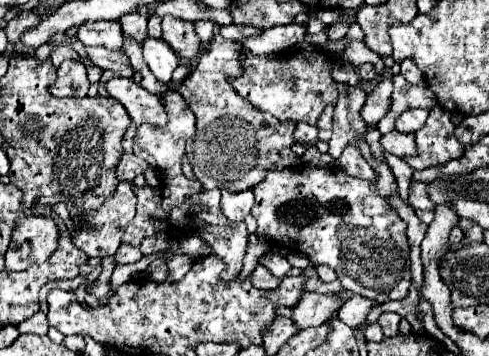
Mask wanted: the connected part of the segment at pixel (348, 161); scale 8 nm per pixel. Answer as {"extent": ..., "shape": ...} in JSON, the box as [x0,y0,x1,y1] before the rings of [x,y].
{"extent":[337,145,375,181],"shape":[[[347,145],[347,147],[345,147],[345,151],[343,151],[341,157],[337,159],[337,165],[339,165],[341,169],[345,169],[347,173],[355,175],[355,177],[375,181],[375,171],[373,171],[373,167],[365,161],[365,157],[361,155],[361,151],[359,151],[355,145]]]}

